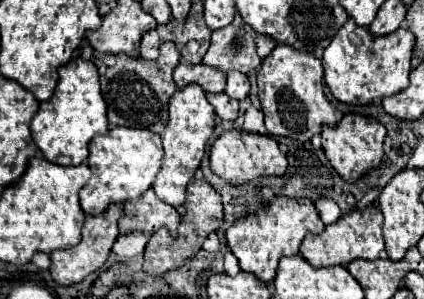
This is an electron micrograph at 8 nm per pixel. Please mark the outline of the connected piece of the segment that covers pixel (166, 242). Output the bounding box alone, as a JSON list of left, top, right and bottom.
[144,179,222,275]

